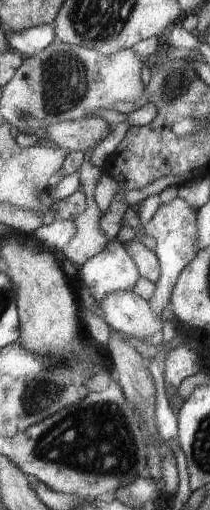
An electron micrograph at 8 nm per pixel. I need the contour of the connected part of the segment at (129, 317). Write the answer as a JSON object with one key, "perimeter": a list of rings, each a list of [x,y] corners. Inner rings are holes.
{"perimeter":[[[134,291],[112,293],[104,297],[98,307],[102,309],[106,325],[120,335],[148,339],[158,331],[162,333],[164,317],[158,317],[150,303]]]}

